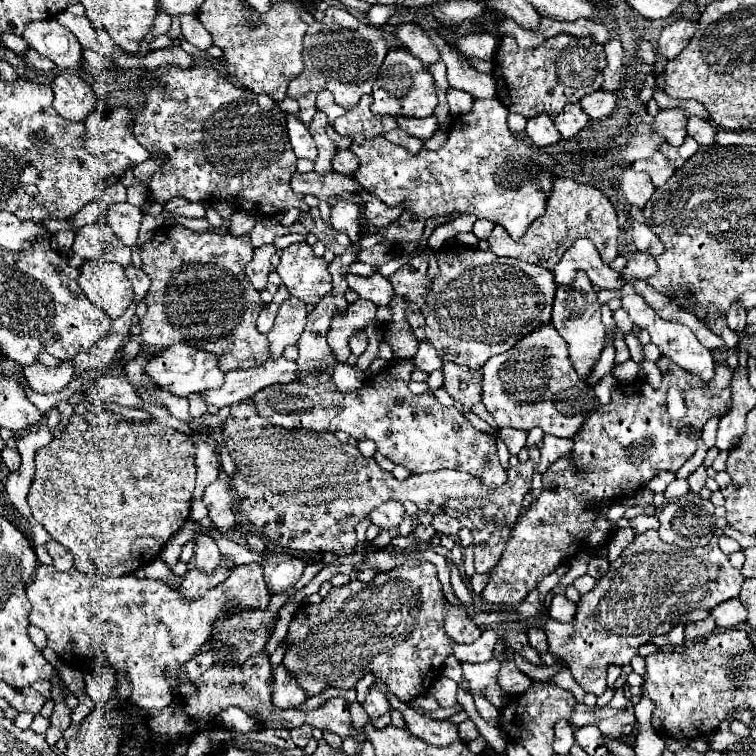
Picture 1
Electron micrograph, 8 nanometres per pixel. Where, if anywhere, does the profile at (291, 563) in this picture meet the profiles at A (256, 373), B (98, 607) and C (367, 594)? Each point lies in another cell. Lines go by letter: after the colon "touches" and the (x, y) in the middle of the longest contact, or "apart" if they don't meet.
A: apart
B: touches (265, 581)
C: apart

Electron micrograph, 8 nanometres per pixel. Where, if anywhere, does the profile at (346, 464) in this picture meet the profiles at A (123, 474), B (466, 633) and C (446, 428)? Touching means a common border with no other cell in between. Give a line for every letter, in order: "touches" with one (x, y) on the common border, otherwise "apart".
A: apart
B: apart
C: touches (465, 472)

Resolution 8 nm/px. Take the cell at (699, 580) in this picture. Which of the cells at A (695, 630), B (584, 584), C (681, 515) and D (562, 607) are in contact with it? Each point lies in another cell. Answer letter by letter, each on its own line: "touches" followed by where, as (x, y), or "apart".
A: touches (696, 621)
B: touches (592, 588)
C: touches (679, 545)
D: touches (565, 622)

